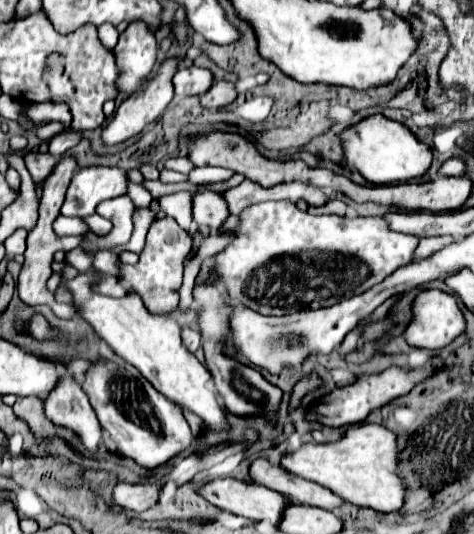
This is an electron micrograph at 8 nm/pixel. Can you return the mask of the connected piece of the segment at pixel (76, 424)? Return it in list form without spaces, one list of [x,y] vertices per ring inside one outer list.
[[[65,374],[59,380],[59,386],[45,400],[45,416],[55,426],[73,430],[85,450],[89,450],[91,454],[99,452],[103,432],[97,414],[83,388],[71,376]]]

